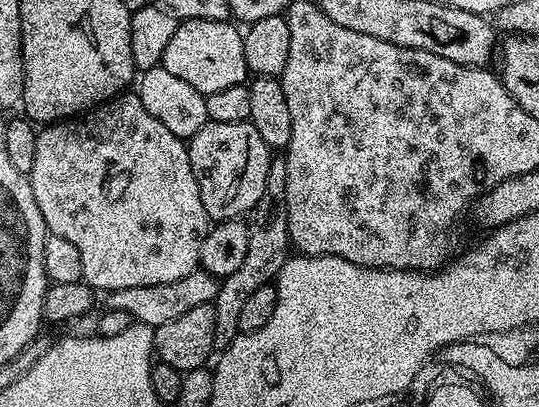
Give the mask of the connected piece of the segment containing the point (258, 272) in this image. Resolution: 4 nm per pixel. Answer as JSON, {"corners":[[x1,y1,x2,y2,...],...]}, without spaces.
{"corners":[[274,159,271,160,268,179,264,183,264,195,260,195,260,203,256,203,248,217,248,252,245,253,237,271,232,271,232,275,221,278,218,294,212,303,216,311,215,350,229,350,232,339,236,339,239,334,240,310,243,309,244,302,251,297,252,291,256,291,256,287,264,287,277,278,291,253,286,218,286,162]]}

